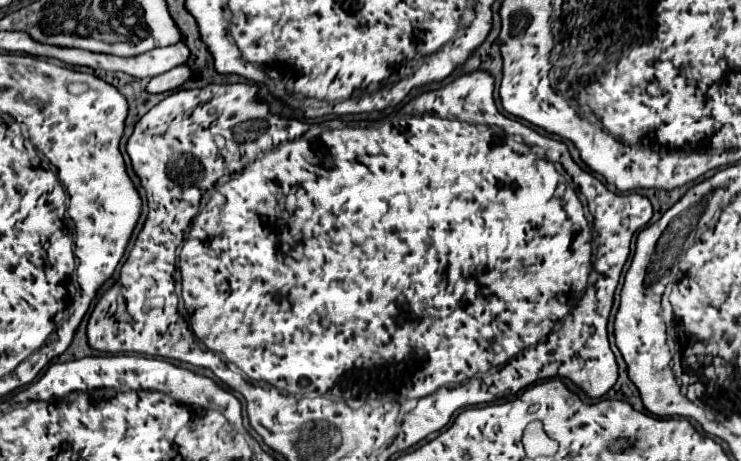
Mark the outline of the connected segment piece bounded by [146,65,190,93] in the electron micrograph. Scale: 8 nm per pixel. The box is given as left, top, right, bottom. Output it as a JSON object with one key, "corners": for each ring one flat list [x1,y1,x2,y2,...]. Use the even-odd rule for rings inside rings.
{"corners":[[182,65,182,67,174,67,174,71,154,77,150,79,150,83,146,85,146,93,162,93,162,91,172,91,184,85,184,81,190,79,190,67]]}

